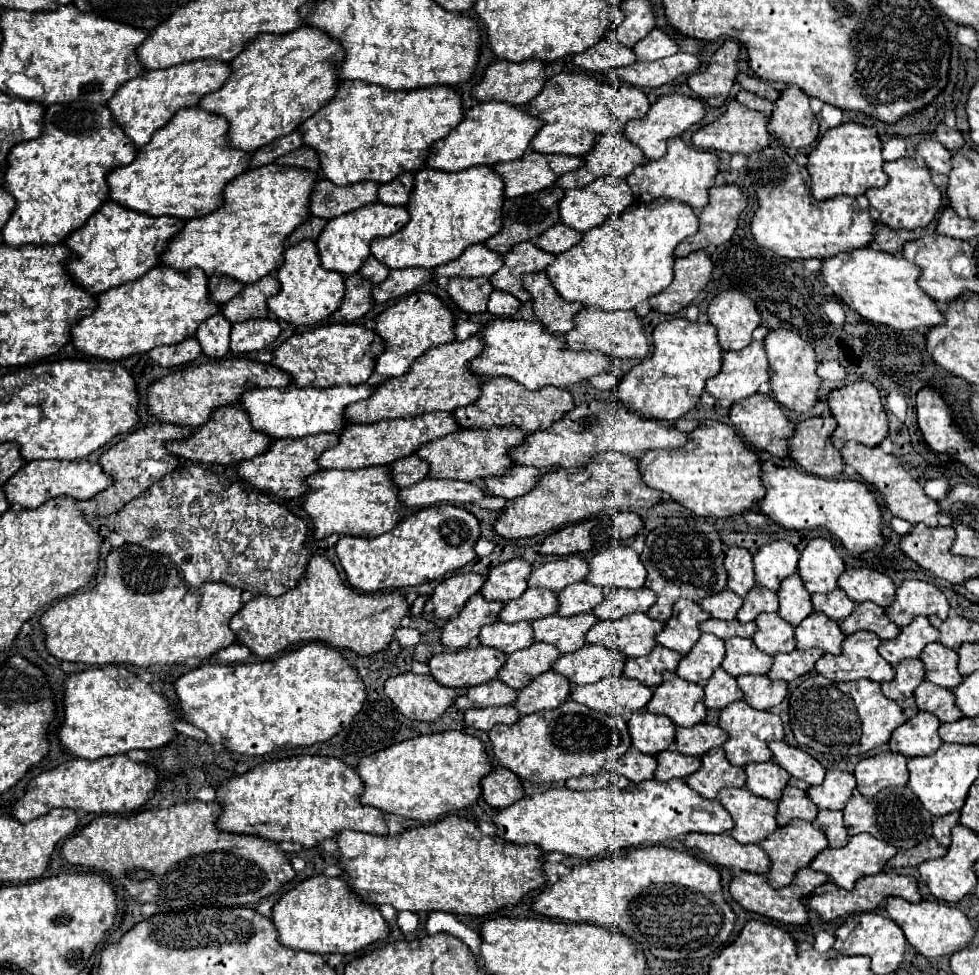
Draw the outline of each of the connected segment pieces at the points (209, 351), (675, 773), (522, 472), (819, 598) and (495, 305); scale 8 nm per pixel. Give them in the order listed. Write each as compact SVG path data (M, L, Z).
M215 313L199 325L195 337L207 357L221 359L229 353L229 331L231 323L221 313Z
M667 749L655 755L657 759L657 769L655 769L655 779L657 781L669 781L669 779L685 779L691 773L695 773L701 765L699 757L689 757L683 755L675 749Z
M511 465L511 473L507 477L487 477L483 481L483 491L489 495L505 497L505 499L515 499L525 493L529 493L541 477L541 471L535 467L525 467L525 465Z
M835 589L825 595L811 595L811 603L815 611L821 611L835 621L845 619L851 613L851 609L855 607L855 603L841 589Z
M493 291L491 297L489 297L489 313L497 315L497 317L511 317L517 309L519 309L519 299L513 297L511 293L505 293L505 291Z

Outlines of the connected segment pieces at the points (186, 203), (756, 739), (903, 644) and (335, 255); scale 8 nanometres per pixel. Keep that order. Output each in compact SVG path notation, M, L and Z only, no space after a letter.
M199 107L181 109L171 117L165 129L157 129L153 139L137 151L133 163L125 167L117 167L107 175L109 185L109 199L145 215L173 215L179 219L195 219L215 211L223 201L223 187L243 171L247 171L249 153L233 149L227 145L227 121L219 115L207 113Z
M735 701L731 705L727 705L725 709L721 709L719 715L719 727L729 735L729 739L723 743L723 751L725 757L731 765L747 765L751 761L769 761L771 759L771 751L767 747L769 741L781 741L783 739L783 723L777 715L769 713L769 711L755 711L753 707L749 707L745 701Z
M915 617L907 627L899 631L899 637L895 637L895 641L881 641L879 653L885 661L889 661L891 665L897 665L903 659L919 657L923 647L937 639L939 639L939 633L929 623L929 619Z
M383 203L365 205L363 209L355 209L355 213L345 213L343 217L335 217L335 221L327 221L325 229L317 237L319 259L325 269L339 271L339 273L355 273L359 271L361 263L371 255L369 245L375 237L387 237L397 233L409 221L409 213L405 207L389 207Z

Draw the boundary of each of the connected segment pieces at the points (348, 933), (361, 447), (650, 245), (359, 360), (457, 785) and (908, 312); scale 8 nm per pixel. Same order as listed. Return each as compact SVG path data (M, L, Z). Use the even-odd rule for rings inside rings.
M315 875L301 881L273 905L271 919L283 947L319 955L355 953L389 935L387 921L381 917L379 909L357 901L357 897L349 893L347 881L341 877Z
M433 411L409 419L391 419L391 421L367 423L367 425L347 425L339 433L339 443L319 455L317 465L321 469L363 469L371 465L389 465L395 459L415 453L421 445L429 443L431 439L449 435L457 429L459 425L451 417L451 413L441 413L441 411Z
M659 199L651 203L635 203L623 211L623 215L607 217L607 221L595 229L583 233L579 245L559 253L555 261L545 269L549 281L565 301L577 301L585 307L599 309L635 309L637 303L657 295L673 281L673 249L689 235L697 233L697 215L687 203L673 199Z
M319 325L305 333L291 335L273 351L271 365L291 375L295 387L335 387L335 385L363 385L375 369L375 355L383 351L383 341L371 329L361 325Z
M461 731L419 735L365 755L357 765L357 773L365 785L361 803L377 807L383 813L395 813L423 823L437 821L453 809L473 805L481 795L479 781L489 771L491 763L483 743Z
M863 247L847 253L839 253L829 259L821 259L819 277L831 289L833 297L843 301L849 309L855 309L863 319L891 325L893 329L911 331L915 327L933 327L943 321L939 305L919 289L915 279L919 269L905 261L901 255L875 251Z

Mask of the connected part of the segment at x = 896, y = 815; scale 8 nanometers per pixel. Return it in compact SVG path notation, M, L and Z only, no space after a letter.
M889 787L883 789L877 797L865 799L861 795L853 795L843 809L843 823L849 835L869 833L881 841L895 845L897 849L909 849L917 843L931 837L931 819L933 815L923 809L919 799L907 787Z

